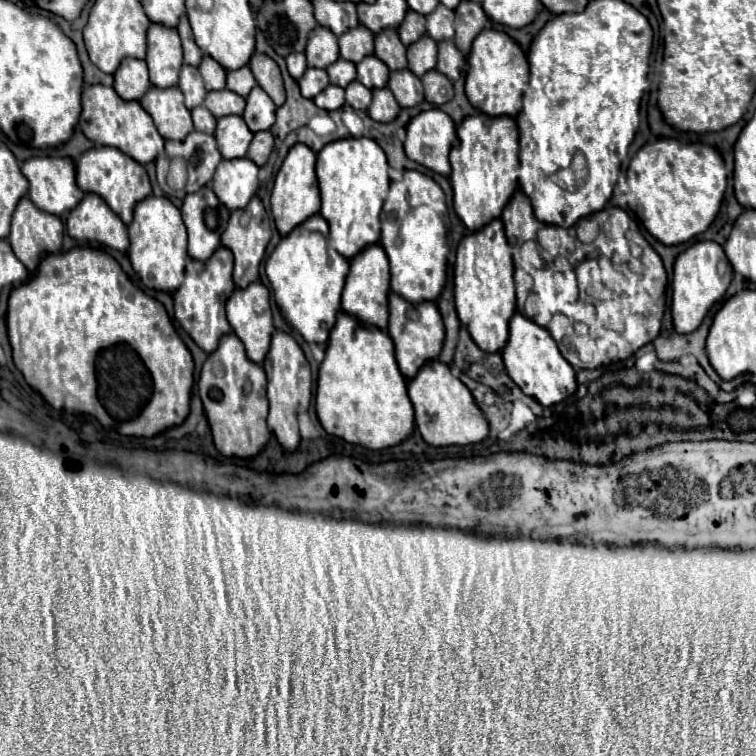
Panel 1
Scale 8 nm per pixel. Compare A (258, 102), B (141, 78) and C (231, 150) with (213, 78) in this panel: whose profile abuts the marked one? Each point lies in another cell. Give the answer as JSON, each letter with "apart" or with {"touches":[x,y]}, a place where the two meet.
{"A":"apart","B":"apart","C":"apart"}

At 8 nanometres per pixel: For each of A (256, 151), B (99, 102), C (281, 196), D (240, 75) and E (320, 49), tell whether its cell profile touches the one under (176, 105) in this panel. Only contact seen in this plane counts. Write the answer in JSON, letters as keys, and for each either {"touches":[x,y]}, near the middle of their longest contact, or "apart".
{"A":"apart","B":{"touches":[151,120]},"C":"apart","D":"apart","E":"apart"}

